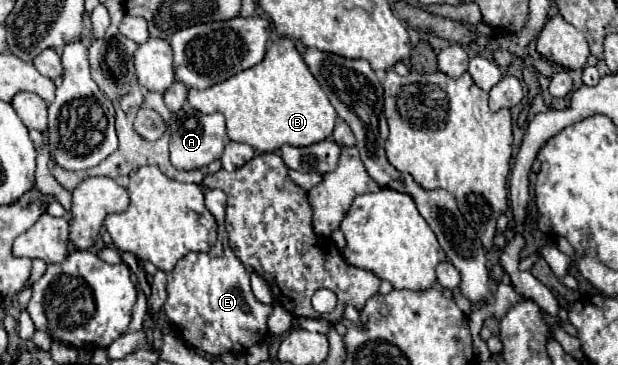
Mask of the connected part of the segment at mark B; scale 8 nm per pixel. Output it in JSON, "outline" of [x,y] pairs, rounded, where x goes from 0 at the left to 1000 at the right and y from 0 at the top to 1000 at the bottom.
{"outline":[[[469,104],[440,115],[417,181],[392,192],[333,247],[307,247],[304,279],[330,312],[359,307],[366,318],[369,378],[405,395],[421,416],[443,416],[456,395],[502,400],[521,389],[537,373],[544,340],[544,301]]]}

